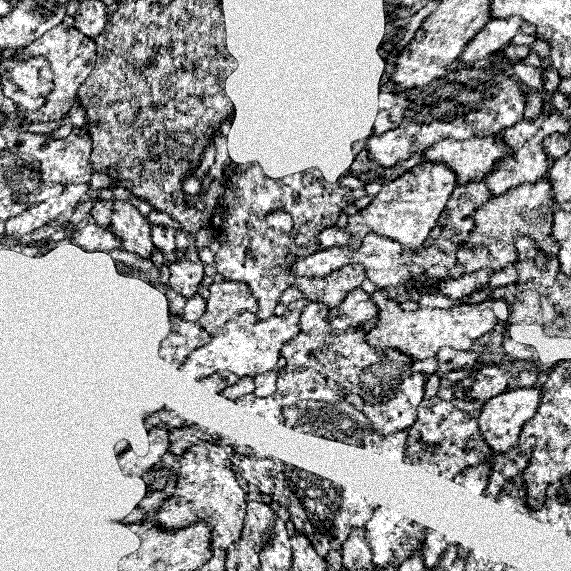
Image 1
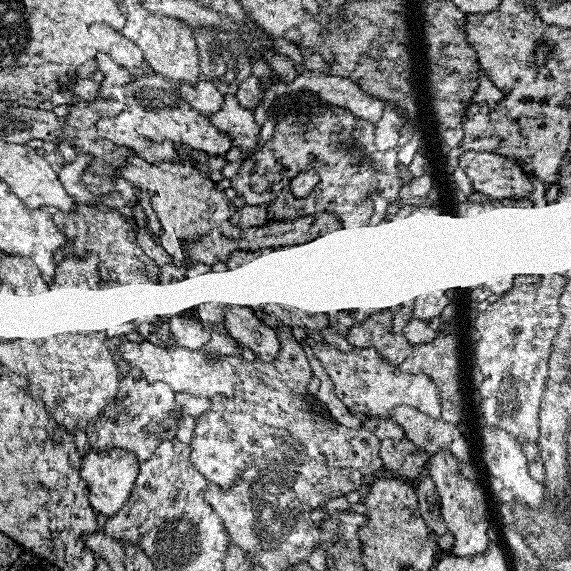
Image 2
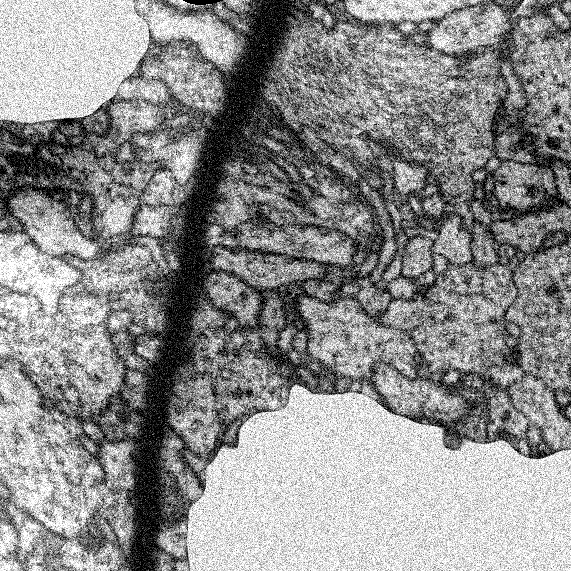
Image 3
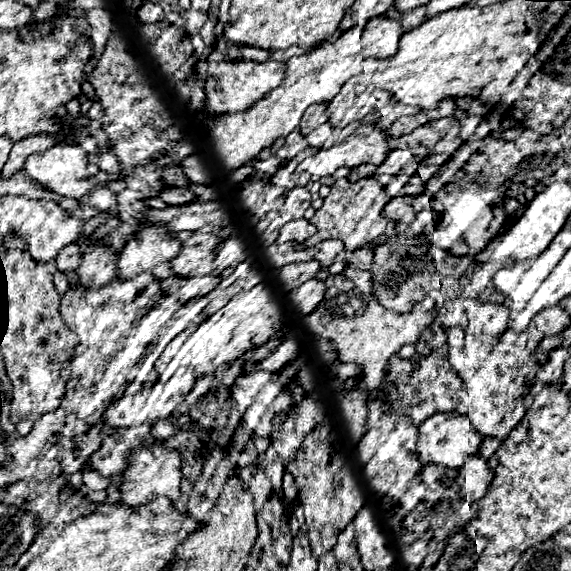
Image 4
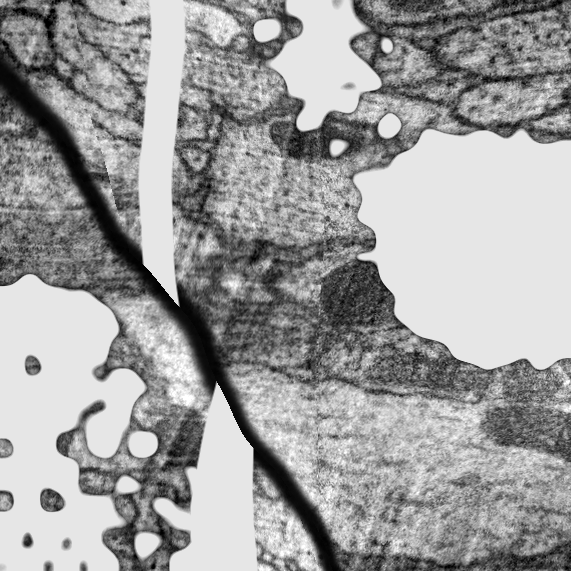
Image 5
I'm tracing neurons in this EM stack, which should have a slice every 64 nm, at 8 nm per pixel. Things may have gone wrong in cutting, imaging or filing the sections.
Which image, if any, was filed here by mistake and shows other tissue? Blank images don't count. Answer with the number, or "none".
5

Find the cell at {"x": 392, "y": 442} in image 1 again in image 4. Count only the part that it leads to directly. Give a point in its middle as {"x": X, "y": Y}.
{"x": 330, "y": 475}

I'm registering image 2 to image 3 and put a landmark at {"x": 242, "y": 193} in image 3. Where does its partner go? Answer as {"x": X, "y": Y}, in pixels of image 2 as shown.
{"x": 293, "y": 165}

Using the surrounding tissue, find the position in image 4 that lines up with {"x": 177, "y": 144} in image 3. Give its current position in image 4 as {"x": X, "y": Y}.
{"x": 386, "y": 134}

